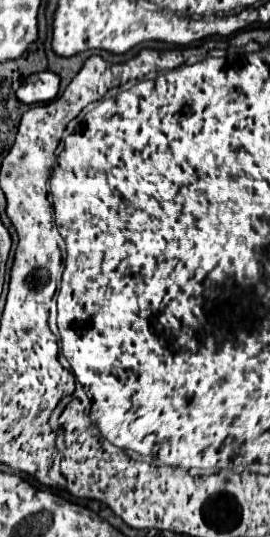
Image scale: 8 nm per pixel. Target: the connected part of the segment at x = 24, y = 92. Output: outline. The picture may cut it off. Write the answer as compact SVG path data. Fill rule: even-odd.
M41 71L25 79L25 83L17 89L17 99L27 105L43 103L55 99L57 91L59 91L59 75L53 71Z

